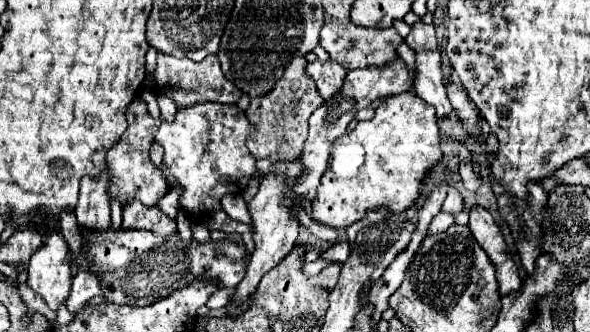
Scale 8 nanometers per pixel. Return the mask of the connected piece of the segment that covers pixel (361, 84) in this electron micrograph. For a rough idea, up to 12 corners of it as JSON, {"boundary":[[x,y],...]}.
{"boundary":[[401,58],[347,72],[343,88],[309,118],[305,174],[295,192],[313,200],[331,144],[361,108],[411,90]]}

